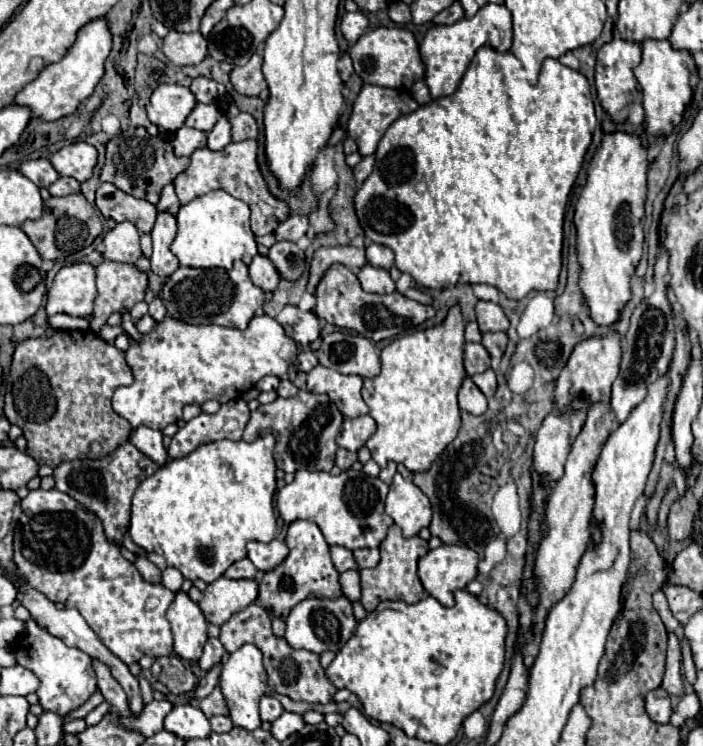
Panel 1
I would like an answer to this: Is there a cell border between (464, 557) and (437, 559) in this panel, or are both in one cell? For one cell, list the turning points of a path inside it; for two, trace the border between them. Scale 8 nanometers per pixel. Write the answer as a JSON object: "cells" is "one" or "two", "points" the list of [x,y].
{"cells":"one","points":[[443,554]]}

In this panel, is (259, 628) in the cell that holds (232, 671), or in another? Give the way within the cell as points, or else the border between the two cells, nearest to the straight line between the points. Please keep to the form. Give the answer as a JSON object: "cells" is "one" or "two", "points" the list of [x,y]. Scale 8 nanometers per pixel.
{"cells":"two","points":[[227,654],[235,653],[239,647],[247,643],[256,645],[262,653],[262,662],[268,675],[269,691]]}

